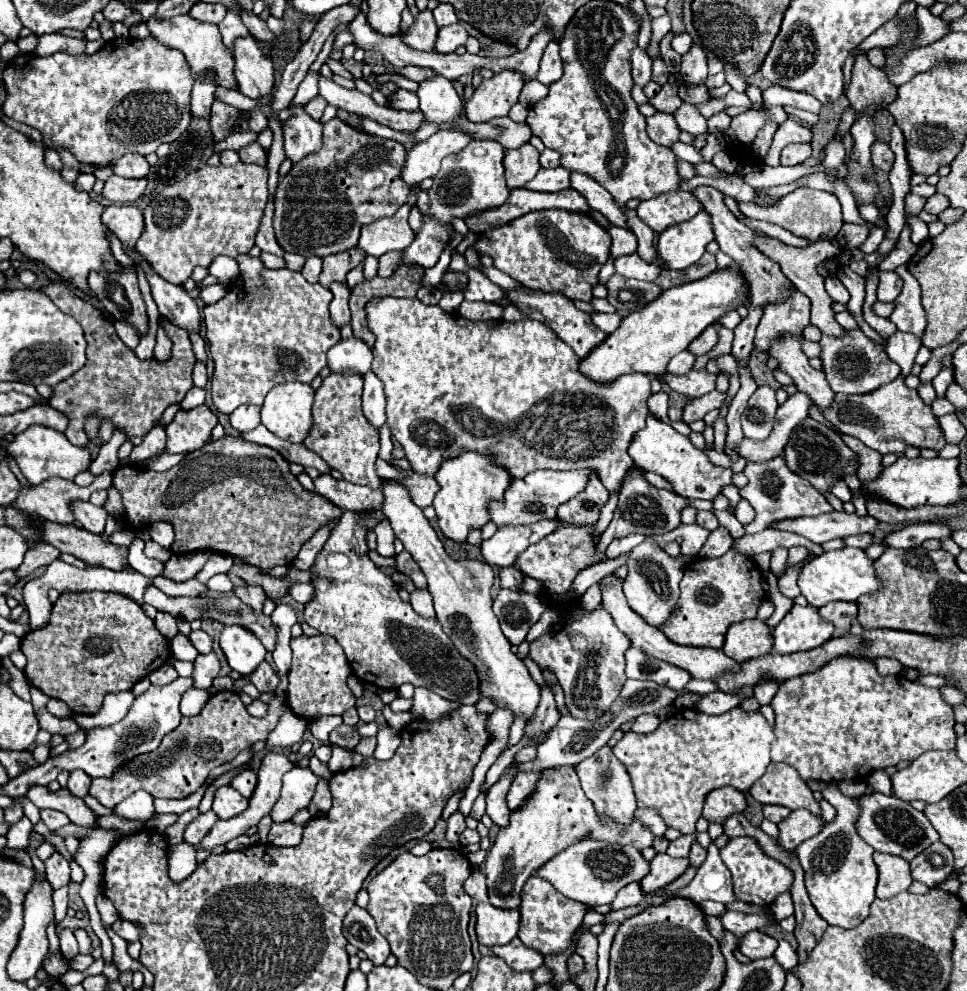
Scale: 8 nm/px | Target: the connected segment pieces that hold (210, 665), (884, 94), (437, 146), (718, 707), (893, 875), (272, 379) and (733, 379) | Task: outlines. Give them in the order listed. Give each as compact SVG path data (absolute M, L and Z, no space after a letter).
M206 654L206 656L198 656L194 660L194 672L192 672L192 680L194 680L194 688L208 688L212 686L212 680L218 676L220 672L220 664L216 654Z
M864 54L856 56L854 70L852 70L852 80L848 86L848 100L850 106L860 112L868 110L872 102L888 102L888 106L896 100L896 86L892 86L884 74L884 70L874 68Z
M438 130L428 140L418 142L408 154L402 166L400 178L406 186L416 186L424 178L434 176L440 170L440 162L448 154L462 150L472 138L460 130Z
M710 692L710 694L704 694L694 708L698 708L700 712L704 714L724 714L736 706L742 704L742 696L736 696L736 694L724 694L724 692Z
M874 852L874 862L878 866L878 888L876 896L878 898L892 898L912 884L910 876L910 864L900 858L900 856L890 856L890 854L880 854Z
M242 254L236 258L240 264L240 278L226 298L204 308L206 338L210 342L210 354L214 360L212 376L212 402L222 414L232 414L242 404L262 406L266 394L284 382L306 382L310 384L318 372L326 366L326 352L342 338L340 328L330 322L328 304L332 292L320 284L304 282L300 272L288 268L268 270L260 258Z
M724 354L724 356L718 356L716 362L718 362L718 368L720 368L720 370L728 370L728 372L730 372L730 386L738 388L740 382L738 382L738 368L736 368L734 358L732 358L730 354Z

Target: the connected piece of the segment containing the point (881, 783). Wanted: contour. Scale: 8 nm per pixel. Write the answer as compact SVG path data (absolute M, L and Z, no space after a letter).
M874 770L870 776L868 776L868 786L876 792L882 792L882 794L892 794L892 784L890 784L890 778L888 774L884 774L884 770Z

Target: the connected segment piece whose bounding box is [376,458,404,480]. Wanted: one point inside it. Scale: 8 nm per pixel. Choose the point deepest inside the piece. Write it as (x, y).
(386, 471)

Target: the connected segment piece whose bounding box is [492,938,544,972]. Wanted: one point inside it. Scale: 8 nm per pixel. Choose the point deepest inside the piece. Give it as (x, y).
(519, 957)

